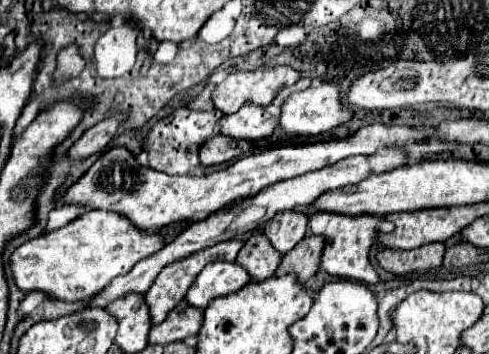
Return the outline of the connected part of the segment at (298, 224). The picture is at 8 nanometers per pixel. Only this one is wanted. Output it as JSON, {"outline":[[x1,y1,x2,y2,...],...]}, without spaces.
{"outline":[[298,210,278,212,264,226,264,234,270,238,272,246,280,254,292,250,306,236,306,230,308,230,308,216]]}

